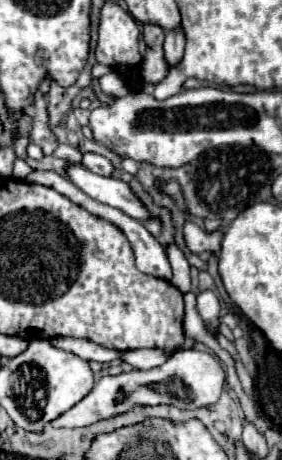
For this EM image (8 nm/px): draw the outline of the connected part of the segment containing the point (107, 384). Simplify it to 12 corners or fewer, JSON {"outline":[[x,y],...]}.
{"outline":[[177,350],[165,364],[105,376],[51,422],[81,428],[133,406],[219,400],[217,356]]}

